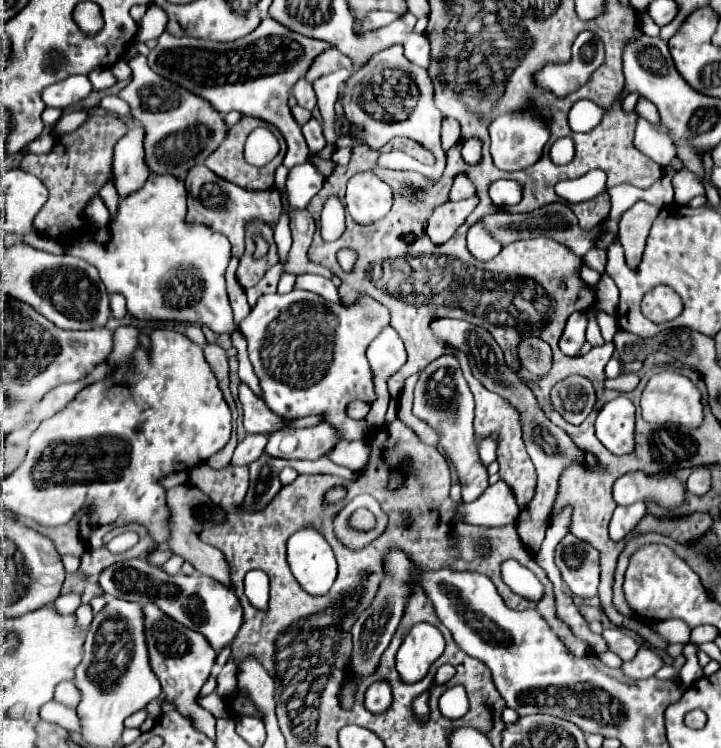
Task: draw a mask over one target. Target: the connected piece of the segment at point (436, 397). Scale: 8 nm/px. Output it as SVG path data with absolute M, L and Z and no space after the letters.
M441 355L433 363L429 363L415 385L415 401L413 415L425 421L439 433L439 445L445 451L445 457L457 471L457 479L461 483L463 503L475 501L487 489L487 467L481 463L475 431L473 431L473 395L467 387L463 371L455 355Z

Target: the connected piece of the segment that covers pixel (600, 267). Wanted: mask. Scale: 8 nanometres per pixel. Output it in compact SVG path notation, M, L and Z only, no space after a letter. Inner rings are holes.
M593 247L593 249L588 251L583 257L583 263L589 265L591 269L595 269L595 271L598 271L600 274L605 271L605 261L607 261L605 251L603 251L603 249L597 249L597 247ZM589 257L591 257L591 261L589 261Z

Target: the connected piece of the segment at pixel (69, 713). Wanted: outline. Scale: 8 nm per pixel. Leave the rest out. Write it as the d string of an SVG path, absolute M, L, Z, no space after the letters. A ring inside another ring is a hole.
M49 701L45 703L45 707L41 707L41 719L45 721L55 721L57 725L69 729L69 731L81 731L81 725L79 725L79 717L75 713L75 709L69 709L57 701Z

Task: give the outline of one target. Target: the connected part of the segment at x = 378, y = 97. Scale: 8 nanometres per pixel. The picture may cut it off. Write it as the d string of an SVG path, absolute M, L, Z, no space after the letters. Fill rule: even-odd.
M391 45L391 47L375 53L371 57L371 61L367 61L367 65L363 65L359 71L355 71L345 85L347 85L347 89L343 91L341 105L343 105L343 113L345 113L347 121L349 121L349 125L355 131L353 137L357 141L369 145L371 149L379 149L385 143L389 143L393 137L409 137L415 143L419 143L421 147L425 147L429 153L433 153L435 159L439 161L439 167L445 165L445 151L441 149L441 141L439 141L441 113L433 107L433 85L431 85L431 79L429 79L427 71L423 71L421 67L415 67L411 61L407 61L407 57L403 55L403 47L401 45ZM351 85L359 85L361 93L359 95L351 95L351 91L349 91Z

